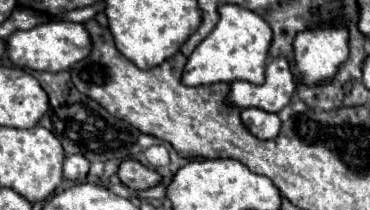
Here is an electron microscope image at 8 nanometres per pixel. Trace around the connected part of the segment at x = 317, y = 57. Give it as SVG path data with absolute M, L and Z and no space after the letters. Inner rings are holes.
M344 28L298 32L294 40L294 58L296 70L306 84L328 82L348 58L348 32Z

